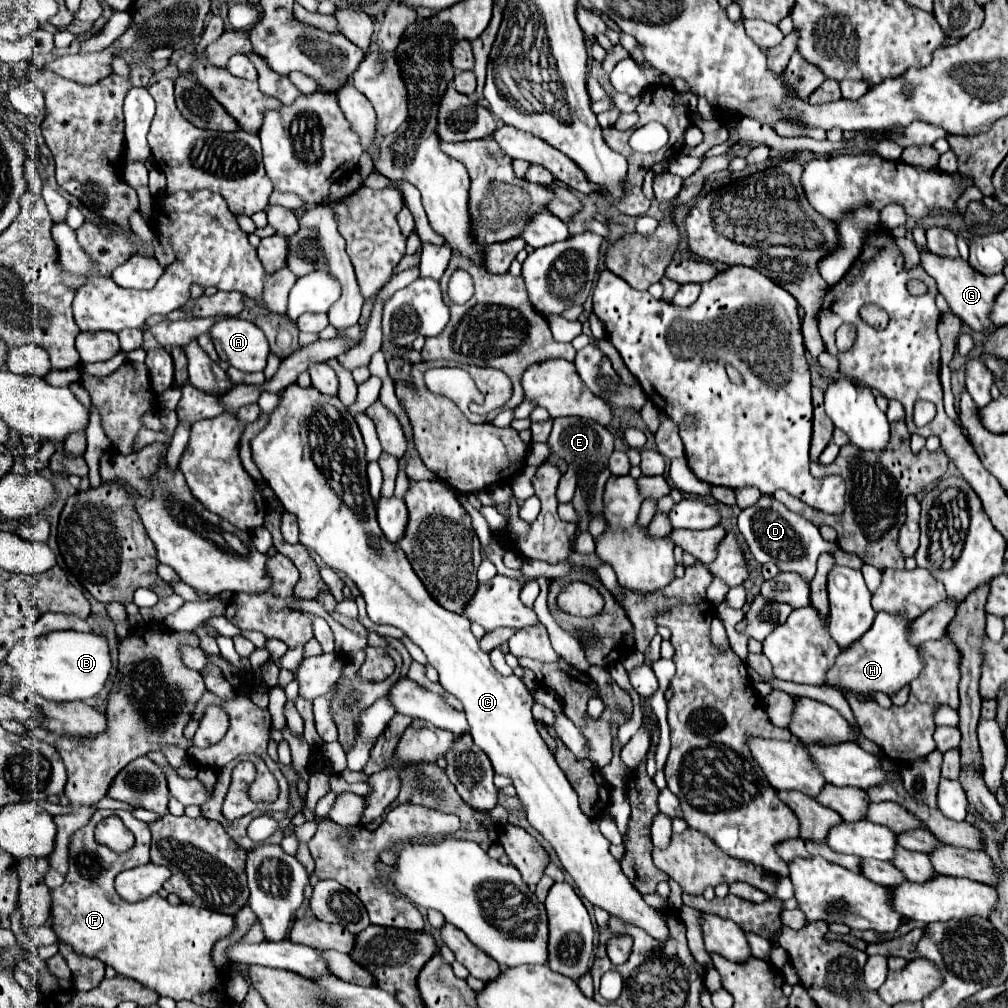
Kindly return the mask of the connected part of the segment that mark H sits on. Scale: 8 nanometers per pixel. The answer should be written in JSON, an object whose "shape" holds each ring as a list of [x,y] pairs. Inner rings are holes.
{"shape":[[[878,612],[866,636],[840,652],[838,660],[826,676],[826,684],[838,688],[844,694],[856,694],[858,700],[874,700],[876,692],[884,692],[888,696],[896,694],[902,686],[910,684],[924,668],[918,648],[908,644],[908,630],[910,622],[906,618],[898,614]]]}

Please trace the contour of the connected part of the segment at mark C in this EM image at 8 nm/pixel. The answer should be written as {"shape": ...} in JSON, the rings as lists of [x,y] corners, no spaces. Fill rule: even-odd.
{"shape":[[[290,384],[278,408],[270,414],[268,426],[252,440],[252,458],[260,468],[266,484],[274,490],[278,500],[284,504],[286,512],[294,514],[300,524],[300,544],[308,550],[314,550],[332,570],[346,574],[360,590],[366,600],[368,618],[374,624],[390,624],[400,628],[428,658],[428,664],[436,668],[440,676],[440,684],[446,692],[456,696],[466,712],[470,734],[474,742],[488,754],[492,760],[494,772],[512,778],[512,784],[518,792],[522,808],[526,812],[528,822],[544,836],[544,840],[556,850],[564,870],[572,876],[582,896],[588,898],[594,906],[604,908],[608,914],[618,916],[634,926],[640,926],[650,936],[660,942],[668,938],[668,926],[664,918],[650,908],[640,892],[630,884],[626,874],[622,872],[618,860],[608,852],[610,842],[598,830],[596,820],[590,820],[578,806],[578,796],[566,780],[564,772],[558,768],[552,752],[536,730],[536,722],[532,718],[532,694],[526,690],[520,678],[504,678],[494,670],[486,652],[480,650],[478,640],[470,632],[470,622],[464,616],[444,610],[424,588],[420,578],[414,574],[408,558],[398,548],[398,544],[390,544],[376,520],[376,510],[368,494],[368,478],[366,478],[366,458],[362,434],[354,416],[342,406],[338,398],[322,396],[314,386],[302,388],[298,384]]]}

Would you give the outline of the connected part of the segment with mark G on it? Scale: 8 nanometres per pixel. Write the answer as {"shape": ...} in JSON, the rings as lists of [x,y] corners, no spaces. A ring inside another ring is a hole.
{"shape":[[[922,252],[922,268],[936,280],[938,292],[944,296],[948,302],[950,310],[972,330],[976,332],[992,332],[994,324],[990,320],[990,312],[994,308],[994,300],[998,292],[1006,286],[1006,276],[1004,274],[994,274],[994,276],[984,276],[976,272],[966,260],[962,258],[942,258],[932,252]]]}

